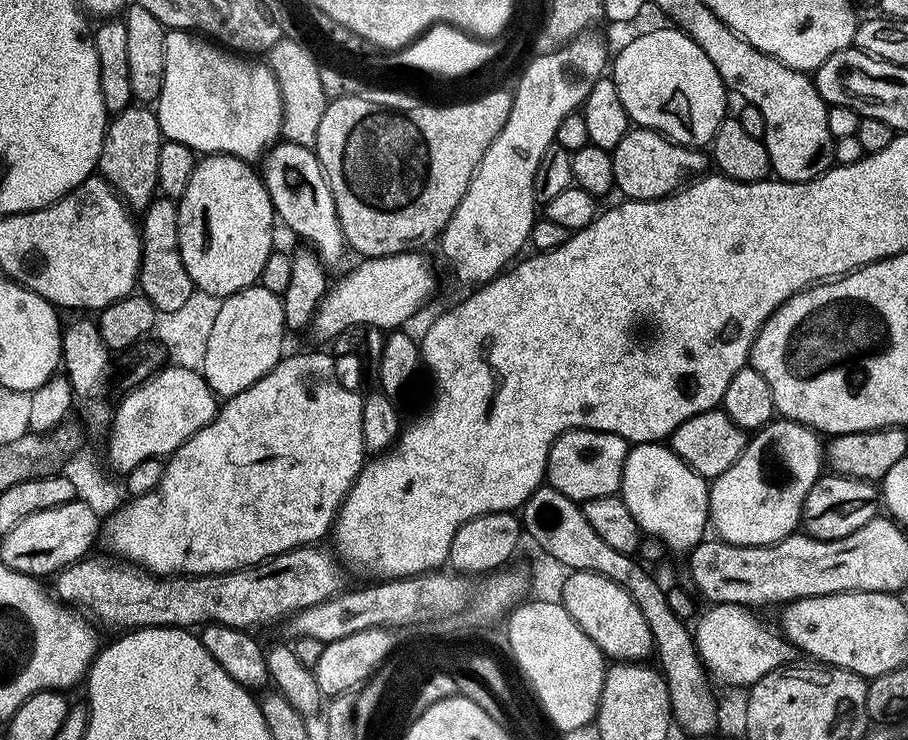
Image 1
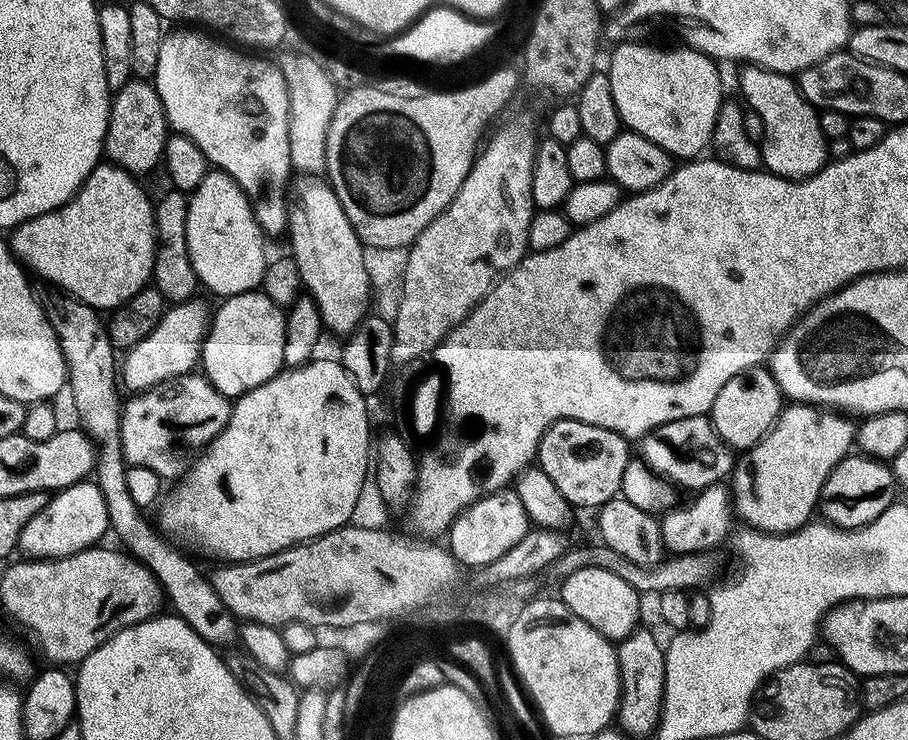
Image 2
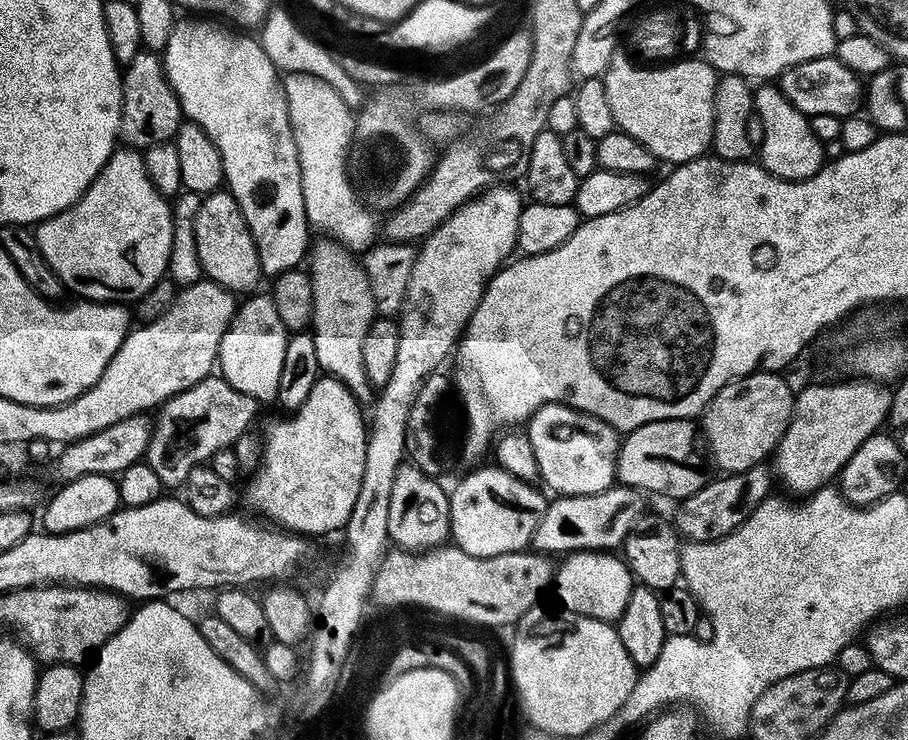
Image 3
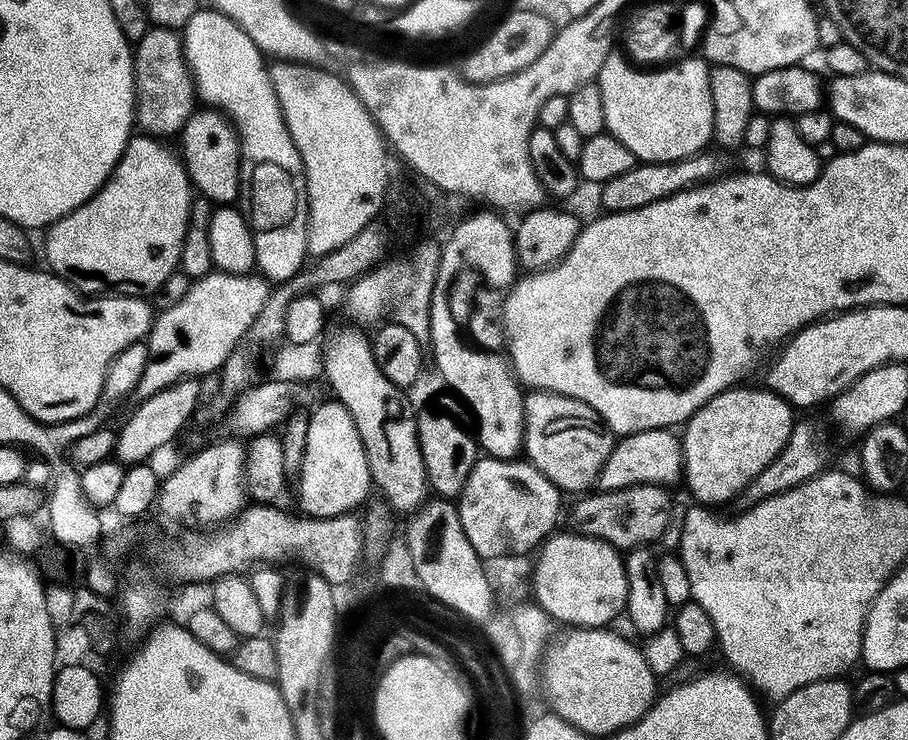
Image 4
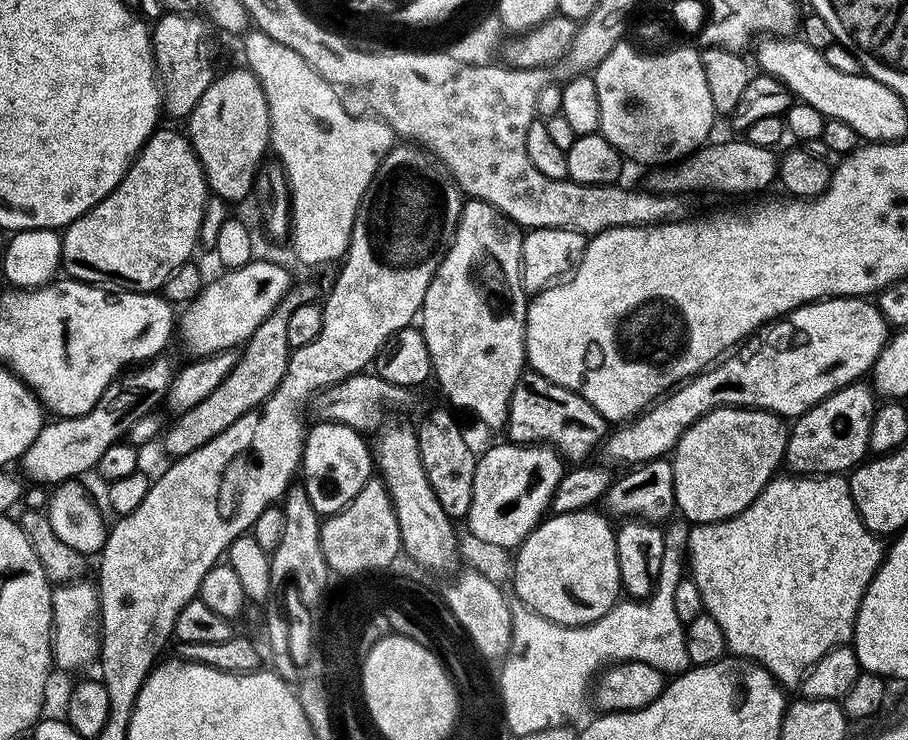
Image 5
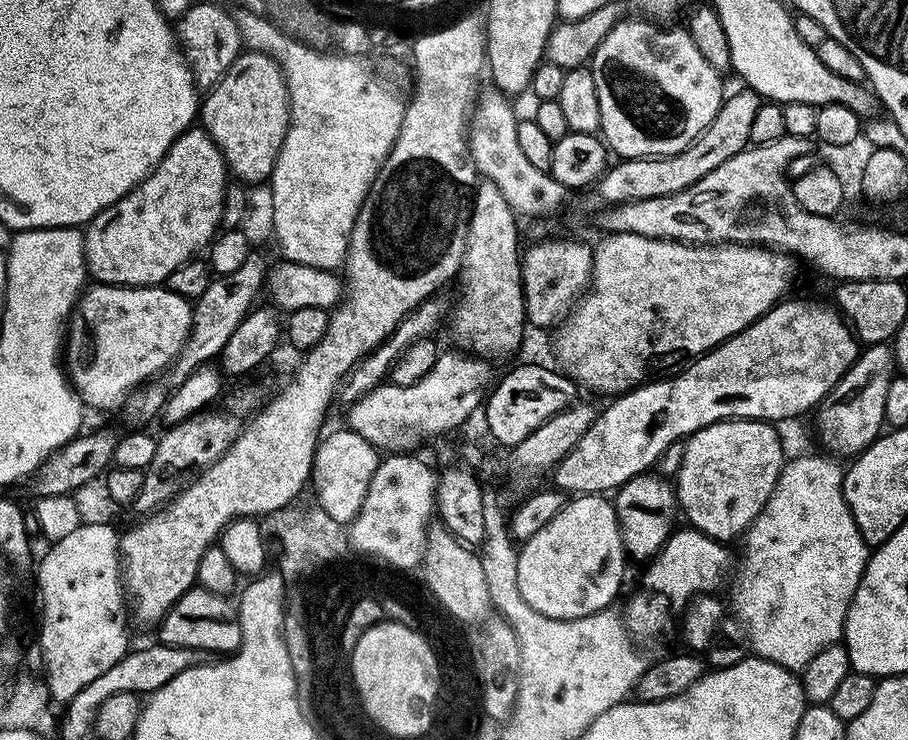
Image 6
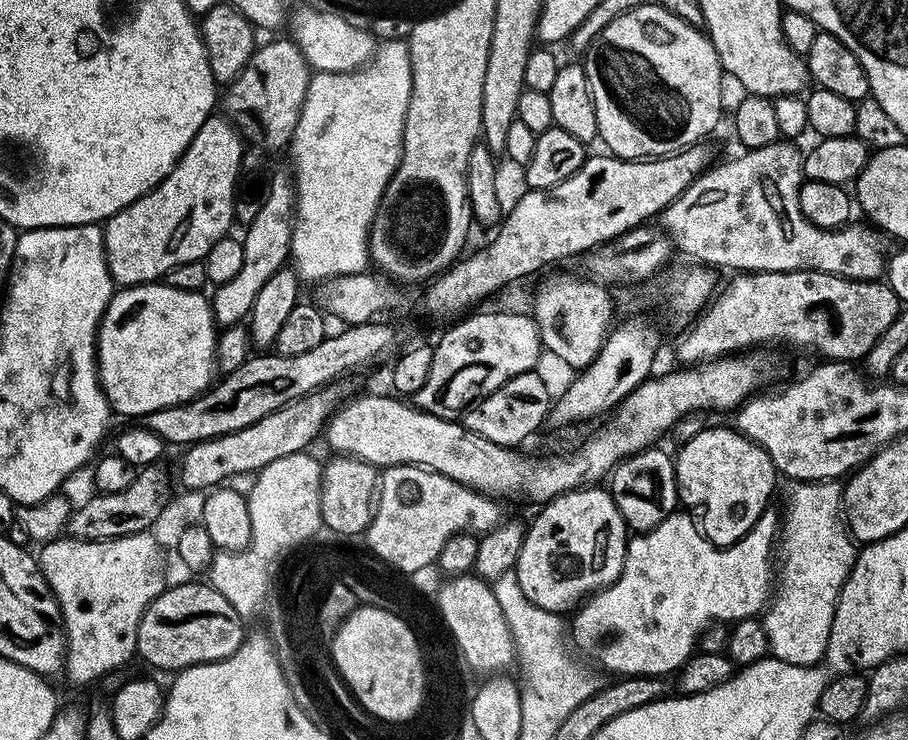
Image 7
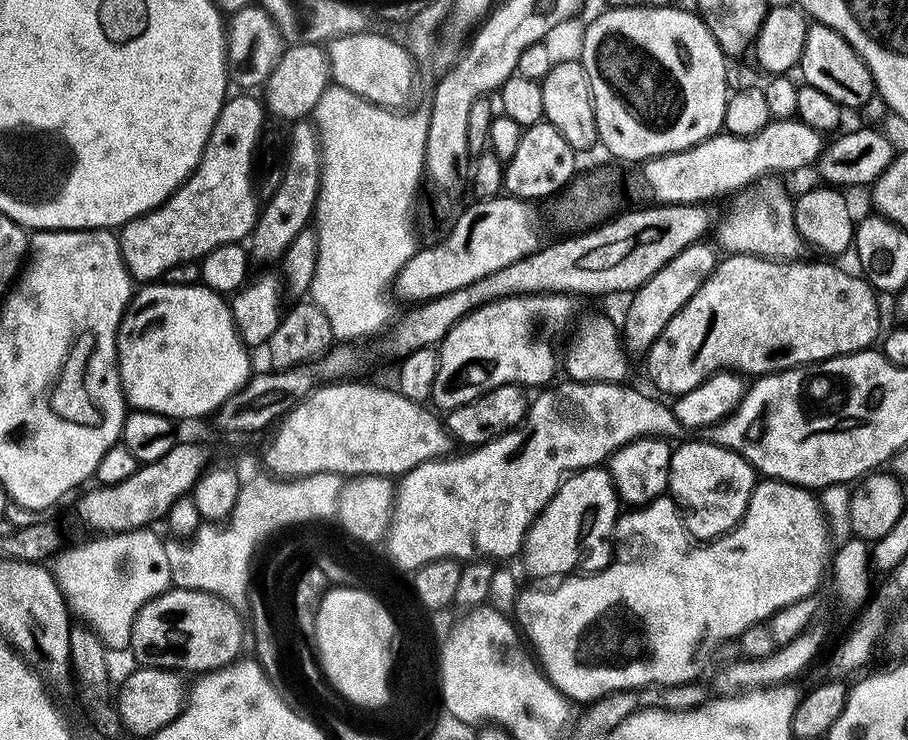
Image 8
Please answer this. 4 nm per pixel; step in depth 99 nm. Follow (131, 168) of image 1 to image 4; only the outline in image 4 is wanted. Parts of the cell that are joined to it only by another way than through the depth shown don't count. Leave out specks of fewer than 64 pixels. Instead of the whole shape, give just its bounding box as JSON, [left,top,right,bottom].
[132,27,198,138]

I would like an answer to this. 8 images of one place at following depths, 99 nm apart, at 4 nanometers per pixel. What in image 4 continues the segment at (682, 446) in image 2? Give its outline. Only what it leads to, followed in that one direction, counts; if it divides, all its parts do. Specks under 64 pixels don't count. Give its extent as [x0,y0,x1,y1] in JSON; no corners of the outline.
[595,428,684,492]

